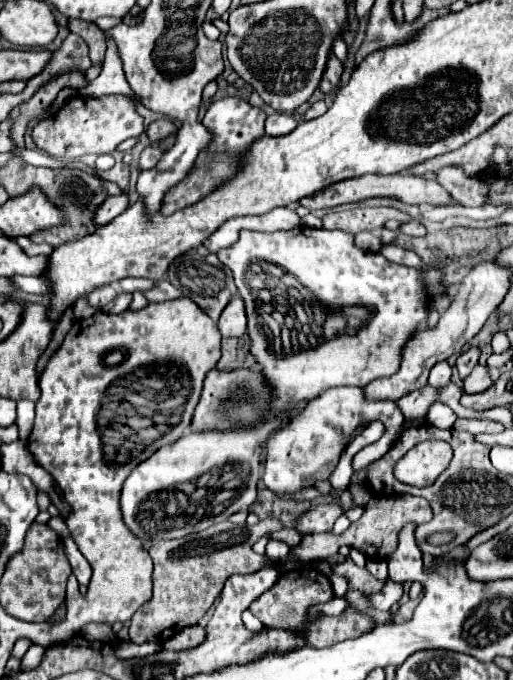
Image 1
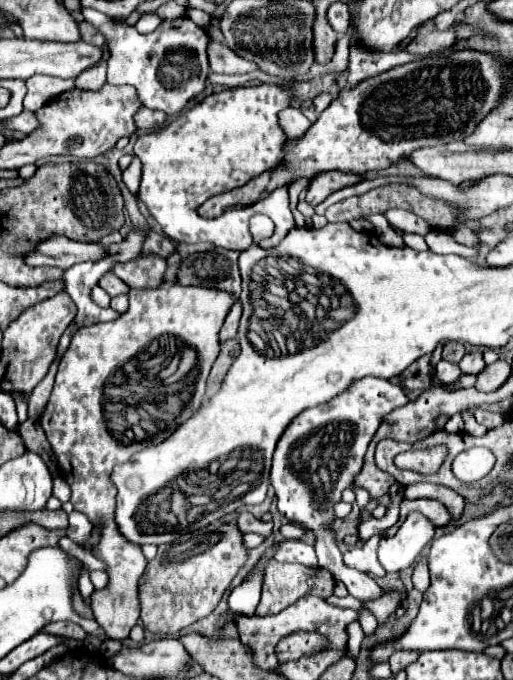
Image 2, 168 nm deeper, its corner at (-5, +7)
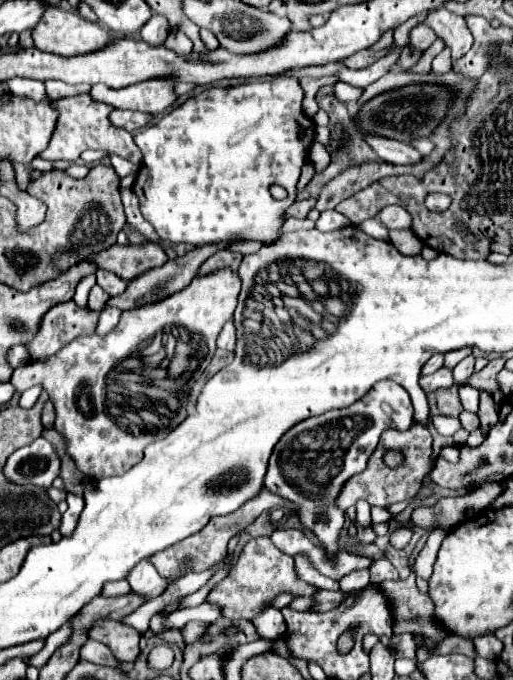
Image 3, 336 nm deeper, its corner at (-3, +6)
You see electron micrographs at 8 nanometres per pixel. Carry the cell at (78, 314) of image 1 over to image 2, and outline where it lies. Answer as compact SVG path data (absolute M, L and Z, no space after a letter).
M99 285L93 287L91 298L99 307L107 308L110 305L111 297Z

